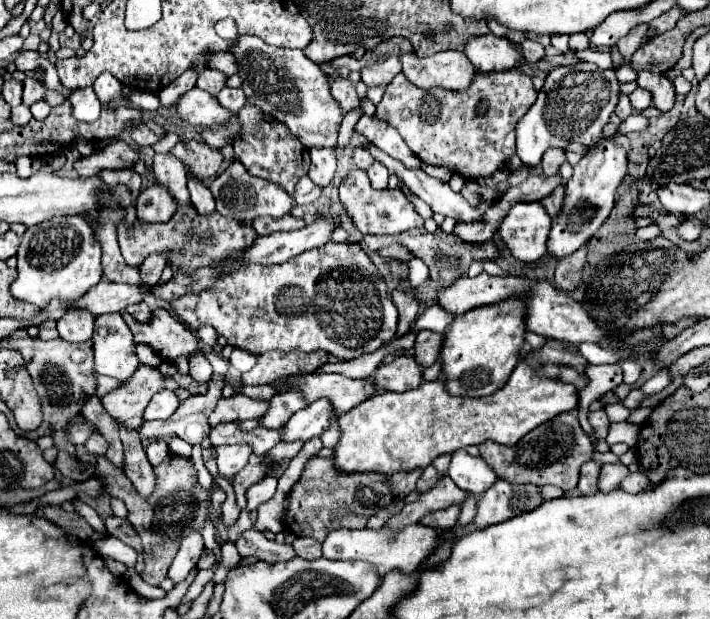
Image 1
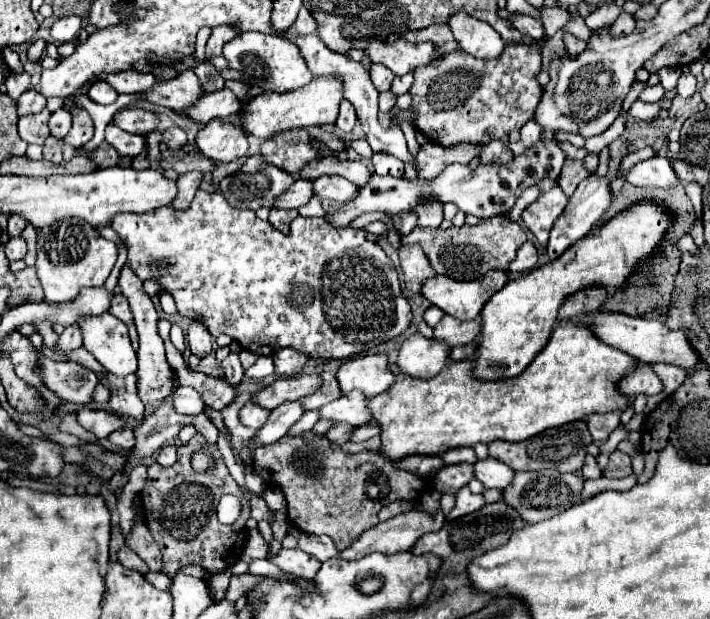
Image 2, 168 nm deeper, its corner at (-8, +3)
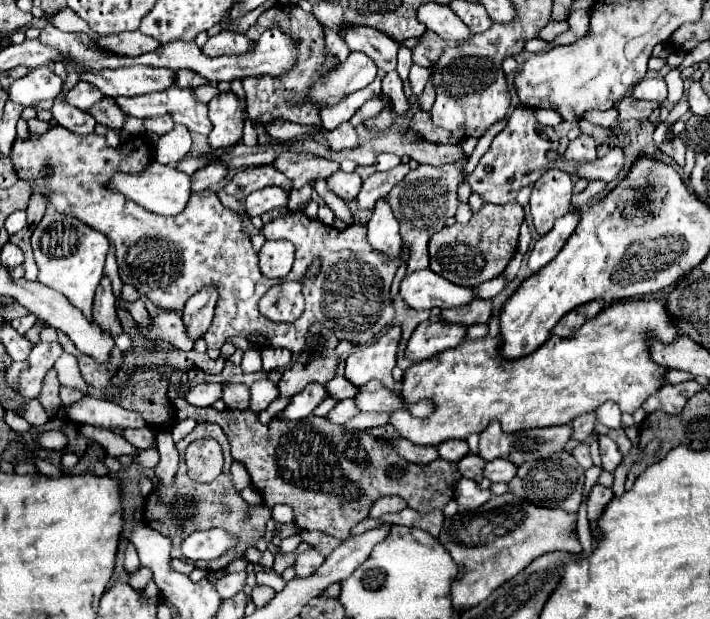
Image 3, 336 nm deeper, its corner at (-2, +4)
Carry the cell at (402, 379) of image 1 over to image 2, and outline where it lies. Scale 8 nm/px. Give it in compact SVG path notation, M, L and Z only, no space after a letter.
M413 333L403 343L397 365L409 377L435 377L449 363L449 351L451 347L445 347L445 343Z

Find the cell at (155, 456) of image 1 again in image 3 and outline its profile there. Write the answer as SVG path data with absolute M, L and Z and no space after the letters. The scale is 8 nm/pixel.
M171 432L157 434L157 450L161 454L161 460L155 466L155 474L163 480L163 484L171 484L171 478L175 476L175 470L179 464L179 454L171 440Z

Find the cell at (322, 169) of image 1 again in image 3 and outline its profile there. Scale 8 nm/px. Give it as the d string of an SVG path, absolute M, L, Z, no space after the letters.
M339 170L339 172L335 172L333 176L327 178L327 188L329 188L335 196L343 198L345 202L349 202L349 200L357 198L357 194L359 194L359 190L361 190L361 176L359 176L357 172L347 174L347 172L341 172L341 170Z

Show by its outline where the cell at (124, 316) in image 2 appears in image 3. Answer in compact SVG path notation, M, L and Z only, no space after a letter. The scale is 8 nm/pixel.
M103 276L99 286L97 286L97 294L95 294L95 300L93 300L93 318L97 322L101 322L101 326L105 330L111 330L111 334L115 334L115 336L123 334L121 324L117 322L115 296L113 296L111 282L109 282L107 276Z

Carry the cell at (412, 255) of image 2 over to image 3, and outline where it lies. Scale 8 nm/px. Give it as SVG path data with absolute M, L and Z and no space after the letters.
M463 156L461 160L443 166L419 164L415 170L409 170L409 174L385 196L385 202L391 206L393 216L401 226L401 238L409 248L407 274L429 266L427 242L431 234L439 232L445 226L445 220L457 210L457 186L463 180L463 168L467 166L467 160L469 156Z

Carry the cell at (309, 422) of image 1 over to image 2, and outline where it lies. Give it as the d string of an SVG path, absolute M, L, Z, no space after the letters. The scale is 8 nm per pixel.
M351 391L343 395L337 401L327 403L321 407L321 419L331 419L335 423L349 423L349 425L365 425L373 419L369 415L369 397L365 397L361 391Z

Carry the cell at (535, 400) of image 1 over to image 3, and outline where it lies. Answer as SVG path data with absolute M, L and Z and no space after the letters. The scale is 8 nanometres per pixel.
M657 300L615 302L607 306L603 312L599 312L595 318L587 320L573 336L559 338L551 334L539 350L519 360L499 358L499 338L463 342L457 348L439 354L437 358L413 364L403 374L399 396L409 404L431 400L435 404L433 414L427 418L415 418L409 410L395 410L389 416L389 422L405 440L413 444L439 446L447 440L465 440L469 434L485 430L491 420L497 420L503 432L521 432L531 428L571 424L577 416L597 410L607 400L617 402L621 412L633 414L651 394L655 394L661 388L661 376L665 372L663 366L657 366L649 358L649 336L657 336L661 342L671 342L679 336L663 304Z

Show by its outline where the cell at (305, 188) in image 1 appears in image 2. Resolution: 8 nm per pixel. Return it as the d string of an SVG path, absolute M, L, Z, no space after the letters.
M297 179L289 191L285 191L283 195L279 195L275 207L277 209L297 209L301 205L305 205L313 195L313 183L305 181L305 179Z

